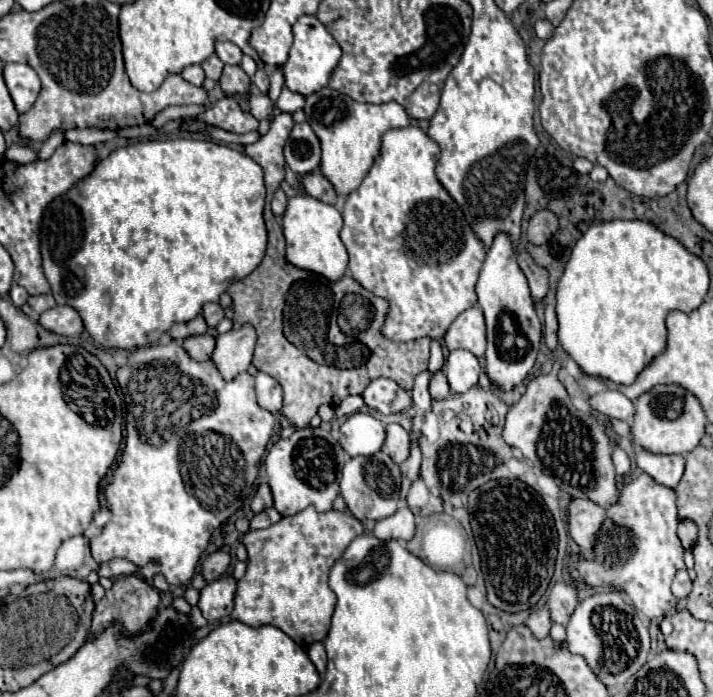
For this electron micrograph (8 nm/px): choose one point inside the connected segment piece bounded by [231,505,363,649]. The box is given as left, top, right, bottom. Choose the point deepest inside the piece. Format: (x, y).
(285, 585)

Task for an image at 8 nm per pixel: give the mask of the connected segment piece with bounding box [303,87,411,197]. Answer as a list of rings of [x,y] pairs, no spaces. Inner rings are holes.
[[[329,87],[311,93],[303,109],[307,115],[307,123],[321,141],[321,173],[329,179],[339,197],[347,197],[361,185],[363,177],[373,165],[373,159],[379,153],[381,135],[389,129],[401,129],[411,125],[405,109],[395,101],[383,105],[359,103]]]

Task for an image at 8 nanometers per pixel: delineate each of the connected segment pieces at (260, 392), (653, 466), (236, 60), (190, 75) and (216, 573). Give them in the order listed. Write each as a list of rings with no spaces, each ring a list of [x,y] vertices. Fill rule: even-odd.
[[[257,373],[255,377],[255,391],[257,391],[257,403],[271,411],[273,415],[279,415],[283,397],[281,397],[281,385],[267,373]]]
[[[645,449],[637,451],[637,467],[651,475],[657,483],[675,489],[685,471],[685,459],[681,455],[653,455]]]
[[[229,41],[227,43],[217,43],[215,45],[215,53],[225,65],[239,65],[241,57],[243,57],[241,49],[235,43],[229,43]]]
[[[189,65],[189,67],[185,67],[183,71],[181,71],[181,75],[183,75],[183,79],[187,79],[189,83],[193,83],[193,85],[203,85],[203,79],[205,79],[205,73],[203,73],[203,69],[201,69],[201,65]]]
[[[215,551],[211,553],[203,563],[201,563],[201,573],[205,577],[207,583],[219,579],[229,567],[229,555],[223,553],[223,551]]]

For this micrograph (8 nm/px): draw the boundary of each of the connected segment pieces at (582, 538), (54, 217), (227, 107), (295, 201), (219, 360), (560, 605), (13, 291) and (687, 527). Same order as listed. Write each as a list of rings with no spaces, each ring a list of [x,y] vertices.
[[[571,497],[567,511],[569,511],[569,535],[583,551],[589,551],[595,543],[595,535],[601,527],[601,521],[605,519],[605,509],[601,509],[601,505],[593,501]]]
[[[165,139],[165,141],[139,141],[133,145],[125,145],[115,149],[109,157],[101,159],[95,169],[77,181],[65,195],[55,197],[41,221],[39,241],[41,241],[41,257],[43,257],[43,271],[51,285],[51,293],[57,305],[71,305],[79,311],[85,329],[89,335],[101,343],[103,347],[115,349],[139,349],[157,343],[157,339],[179,321],[191,321],[197,317],[205,303],[219,301],[221,293],[229,289],[233,281],[245,279],[265,255],[267,245],[267,229],[263,221],[263,205],[265,205],[265,183],[263,183],[263,169],[255,163],[249,155],[231,149],[229,145],[207,141],[207,139]]]
[[[231,95],[221,97],[213,107],[199,115],[199,119],[231,133],[247,133],[259,127],[259,121]]]
[[[309,195],[289,199],[283,213],[283,233],[287,239],[287,261],[299,269],[321,273],[329,281],[339,281],[347,269],[347,251],[339,239],[343,217],[337,207],[317,201]]]
[[[243,325],[241,329],[231,329],[223,335],[217,335],[217,343],[215,343],[211,361],[217,365],[225,381],[231,381],[233,377],[249,369],[255,339],[257,335],[251,325]]]
[[[555,583],[547,597],[547,607],[551,611],[551,621],[559,625],[567,625],[569,617],[573,615],[577,607],[577,593],[573,585],[567,583]]]
[[[13,283],[13,285],[11,285],[11,289],[9,289],[9,297],[11,297],[11,301],[13,301],[17,307],[21,307],[21,305],[27,301],[29,293],[27,293],[25,289],[21,289],[21,285]]]
[[[681,519],[677,535],[679,535],[683,547],[691,549],[697,543],[697,525],[693,525],[693,521],[689,521],[689,519]]]

